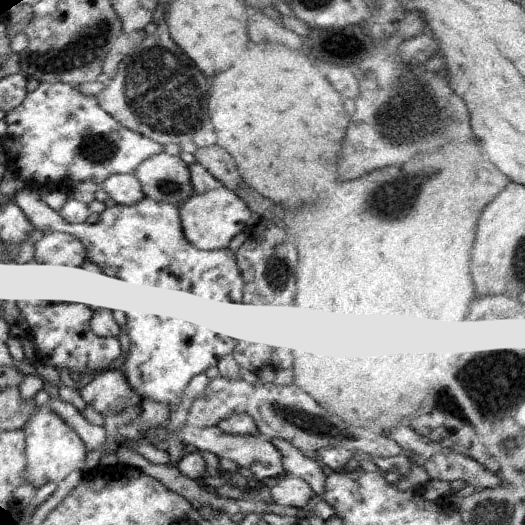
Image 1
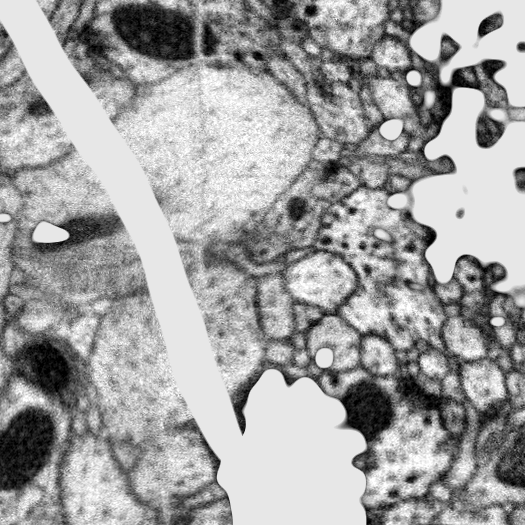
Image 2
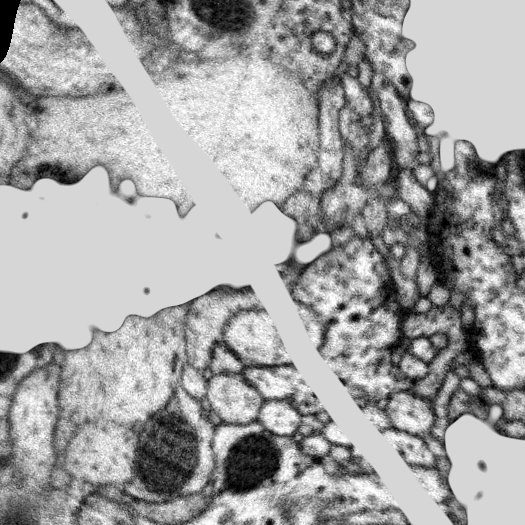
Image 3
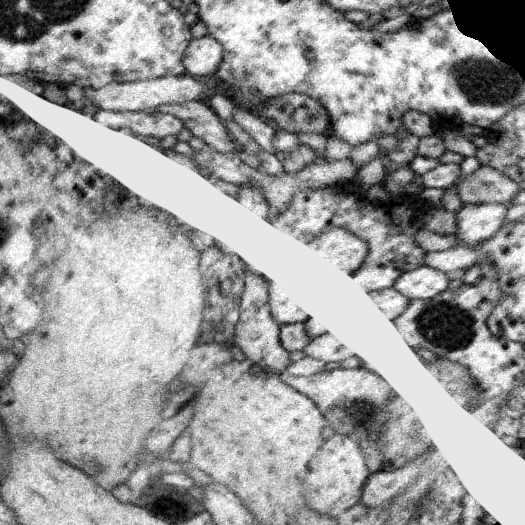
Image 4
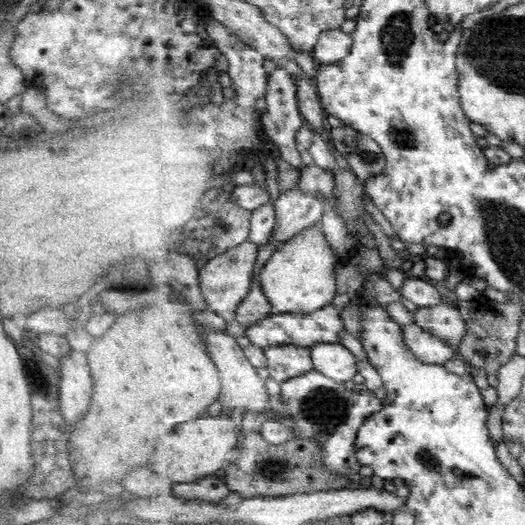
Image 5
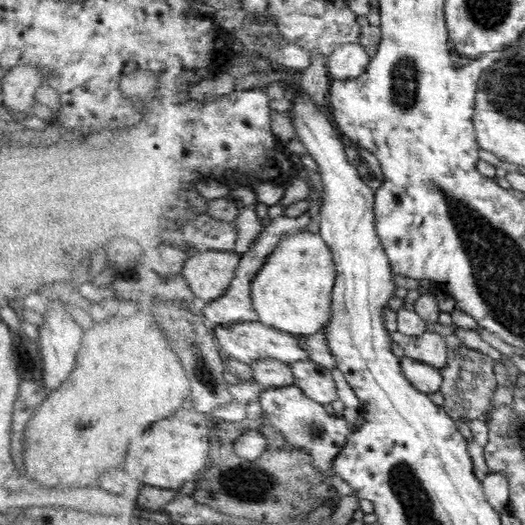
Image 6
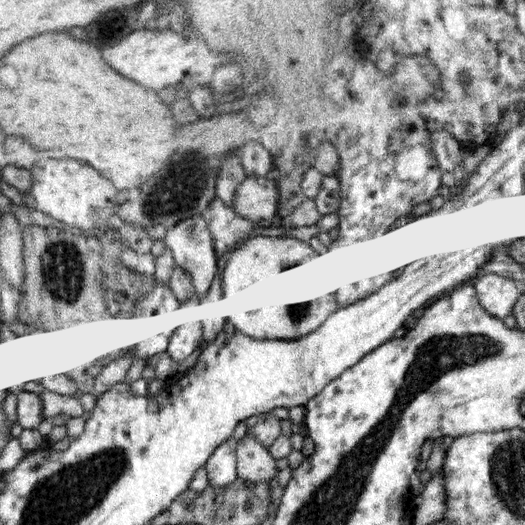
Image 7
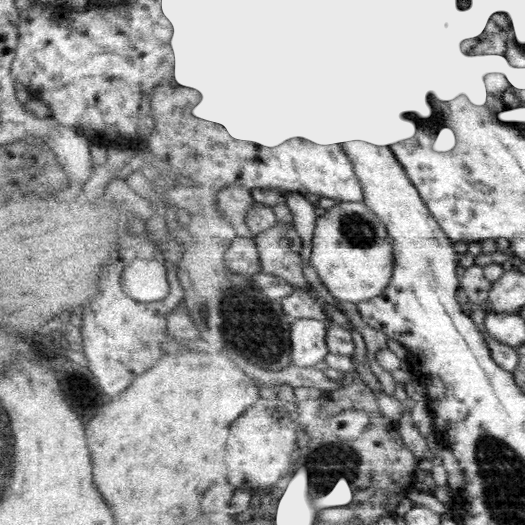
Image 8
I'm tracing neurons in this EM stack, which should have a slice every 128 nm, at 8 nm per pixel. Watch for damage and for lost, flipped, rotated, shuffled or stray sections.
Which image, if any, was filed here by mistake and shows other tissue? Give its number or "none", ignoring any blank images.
none

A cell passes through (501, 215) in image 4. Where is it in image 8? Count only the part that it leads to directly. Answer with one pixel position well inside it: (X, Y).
(514, 330)

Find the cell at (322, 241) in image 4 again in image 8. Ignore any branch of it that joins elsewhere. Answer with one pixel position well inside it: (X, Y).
(352, 253)

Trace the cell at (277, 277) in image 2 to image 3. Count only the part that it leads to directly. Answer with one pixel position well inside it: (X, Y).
(209, 317)

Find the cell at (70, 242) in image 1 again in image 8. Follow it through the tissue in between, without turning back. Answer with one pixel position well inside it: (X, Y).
(512, 293)

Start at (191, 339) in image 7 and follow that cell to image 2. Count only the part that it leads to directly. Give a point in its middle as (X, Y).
(378, 355)

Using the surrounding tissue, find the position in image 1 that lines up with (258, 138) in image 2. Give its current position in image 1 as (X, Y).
(353, 302)

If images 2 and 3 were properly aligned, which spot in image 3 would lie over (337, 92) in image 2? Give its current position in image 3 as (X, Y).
(368, 120)

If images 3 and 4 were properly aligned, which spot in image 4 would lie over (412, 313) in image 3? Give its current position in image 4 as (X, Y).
(384, 157)

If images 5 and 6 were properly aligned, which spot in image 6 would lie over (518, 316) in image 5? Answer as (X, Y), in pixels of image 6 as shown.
(498, 355)

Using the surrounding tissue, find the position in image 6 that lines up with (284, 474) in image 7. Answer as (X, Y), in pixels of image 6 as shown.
(454, 315)

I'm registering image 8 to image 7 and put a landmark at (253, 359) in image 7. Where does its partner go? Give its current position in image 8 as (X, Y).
(405, 288)

